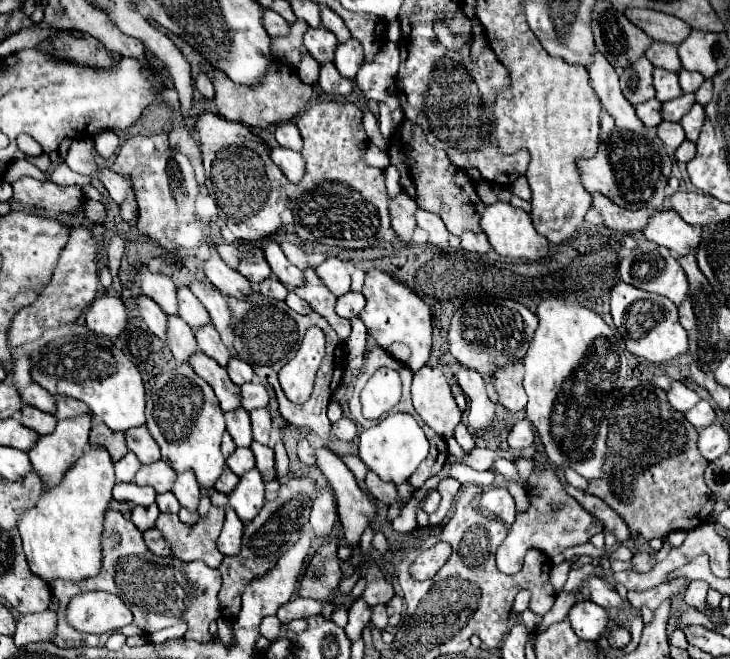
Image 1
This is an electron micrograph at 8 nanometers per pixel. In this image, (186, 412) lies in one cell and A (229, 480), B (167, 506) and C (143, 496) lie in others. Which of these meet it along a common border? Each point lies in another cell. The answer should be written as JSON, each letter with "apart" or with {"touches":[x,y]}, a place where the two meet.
{"A":{"touches":[218,477]},"B":{"touches":[176,498]},"C":"apart"}

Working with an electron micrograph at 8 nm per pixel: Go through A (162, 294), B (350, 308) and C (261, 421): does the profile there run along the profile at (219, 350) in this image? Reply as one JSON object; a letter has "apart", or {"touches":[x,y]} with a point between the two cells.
{"A":"apart","B":"apart","C":"apart"}

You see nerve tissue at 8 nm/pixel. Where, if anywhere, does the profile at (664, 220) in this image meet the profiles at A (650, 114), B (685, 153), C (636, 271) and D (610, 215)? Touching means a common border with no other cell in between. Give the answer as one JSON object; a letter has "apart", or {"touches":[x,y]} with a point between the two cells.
{"A":"apart","B":"apart","C":{"touches":[662,246]},"D":{"touches":[647,221]}}

